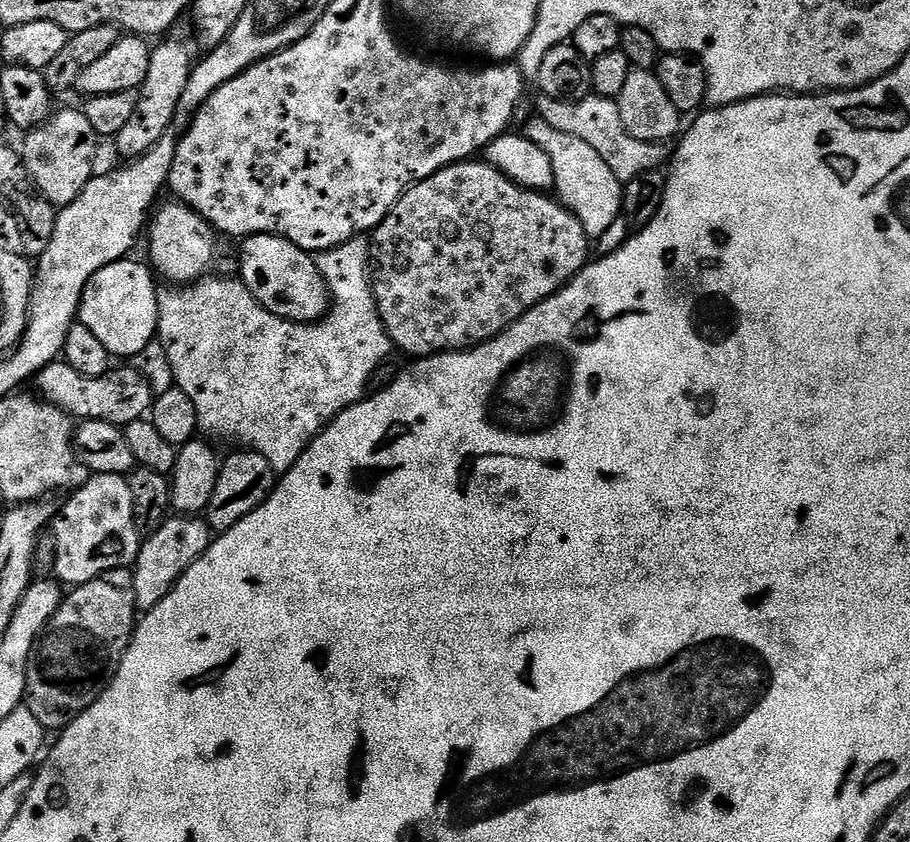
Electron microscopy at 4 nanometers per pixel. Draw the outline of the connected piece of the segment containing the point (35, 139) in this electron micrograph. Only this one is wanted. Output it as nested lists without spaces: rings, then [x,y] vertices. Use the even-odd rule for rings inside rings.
[[[79,107],[64,108],[55,113],[47,124],[41,124],[27,133],[22,147],[22,159],[36,191],[59,210],[70,206],[92,181],[96,168],[98,137],[90,118]]]

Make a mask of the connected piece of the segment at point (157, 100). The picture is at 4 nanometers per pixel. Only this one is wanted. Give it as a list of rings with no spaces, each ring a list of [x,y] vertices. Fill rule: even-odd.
[[[168,40],[152,48],[150,70],[138,89],[134,114],[130,114],[130,122],[126,122],[126,126],[122,126],[122,130],[114,137],[114,144],[125,156],[125,161],[131,162],[146,155],[163,136],[169,135],[171,128],[168,127],[172,120],[177,119],[176,107],[180,104],[182,90],[186,90],[186,82],[198,60],[197,49],[193,48],[184,40]]]

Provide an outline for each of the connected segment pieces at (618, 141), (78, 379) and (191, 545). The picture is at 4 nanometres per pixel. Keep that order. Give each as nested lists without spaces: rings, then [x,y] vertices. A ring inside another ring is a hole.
[[[593,94],[576,103],[555,101],[552,108],[554,112],[547,113],[546,116],[550,126],[589,143],[605,159],[614,176],[623,184],[633,181],[642,173],[657,171],[671,157],[672,152],[667,145],[642,142],[629,134],[622,123],[621,111],[618,110],[613,97]]]
[[[57,362],[38,373],[34,387],[45,402],[53,404],[80,422],[101,420],[123,426],[135,420],[145,419],[152,411],[154,399],[151,382],[133,366],[116,366],[101,377],[86,377],[68,363]]]
[[[179,514],[169,515],[164,524],[147,537],[140,545],[140,553],[134,567],[131,569],[132,581],[134,582],[134,598],[136,607],[141,613],[147,614],[170,594],[170,590],[182,578],[182,574],[198,558],[204,556],[204,551],[212,545],[214,533],[208,527],[208,521],[194,516],[182,516]]]

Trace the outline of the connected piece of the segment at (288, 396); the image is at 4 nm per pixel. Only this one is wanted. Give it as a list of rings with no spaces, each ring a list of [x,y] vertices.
[[[356,236],[328,252],[315,253],[314,259],[328,283],[332,303],[327,316],[315,324],[296,324],[274,315],[261,306],[239,278],[223,280],[216,276],[213,280],[201,278],[184,287],[168,286],[158,298],[158,339],[170,360],[175,387],[187,394],[190,402],[194,402],[194,410],[198,410],[199,431],[205,437],[221,436],[233,440],[236,446],[262,454],[277,474],[291,470],[312,439],[338,413],[364,399],[372,375],[394,352],[372,293],[369,237]]]

